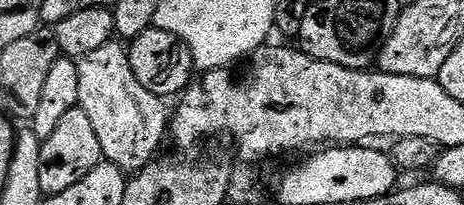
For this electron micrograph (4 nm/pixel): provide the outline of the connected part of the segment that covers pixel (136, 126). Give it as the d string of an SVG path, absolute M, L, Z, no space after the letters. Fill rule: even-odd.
M111 41L95 53L76 60L79 69L79 101L77 106L87 113L99 137L101 154L127 173L141 171L152 163L161 142L167 139L171 115L165 112L166 100L139 85L139 77L131 69L128 50L120 42Z

